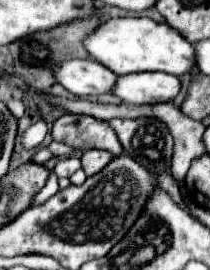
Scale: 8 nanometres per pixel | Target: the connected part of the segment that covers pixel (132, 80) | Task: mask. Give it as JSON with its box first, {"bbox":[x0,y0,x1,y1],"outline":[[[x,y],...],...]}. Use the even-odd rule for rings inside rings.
{"bbox":[110,72,180,104],"outline":[[[134,72],[116,78],[110,94],[128,104],[170,102],[180,92],[180,80],[164,72]]]}

